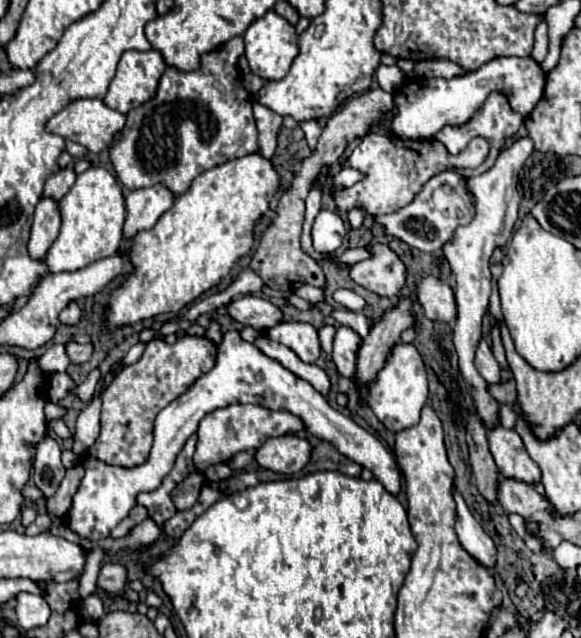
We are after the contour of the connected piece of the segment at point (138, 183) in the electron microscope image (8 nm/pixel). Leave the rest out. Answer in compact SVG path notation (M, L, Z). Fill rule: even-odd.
M236 36L228 40L222 48L202 54L200 66L192 72L182 72L174 66L168 66L160 78L154 98L150 98L138 108L132 108L126 114L128 122L120 132L120 140L110 146L110 162L116 170L116 176L128 190L162 184L168 186L172 194L180 196L190 188L192 180L200 172L228 162L230 156L226 154L226 148L236 144L236 158L258 150L258 142L256 142L258 130L252 116L252 102L248 100L250 94L244 90L238 74L238 58L242 54L244 54L244 40L242 36Z

